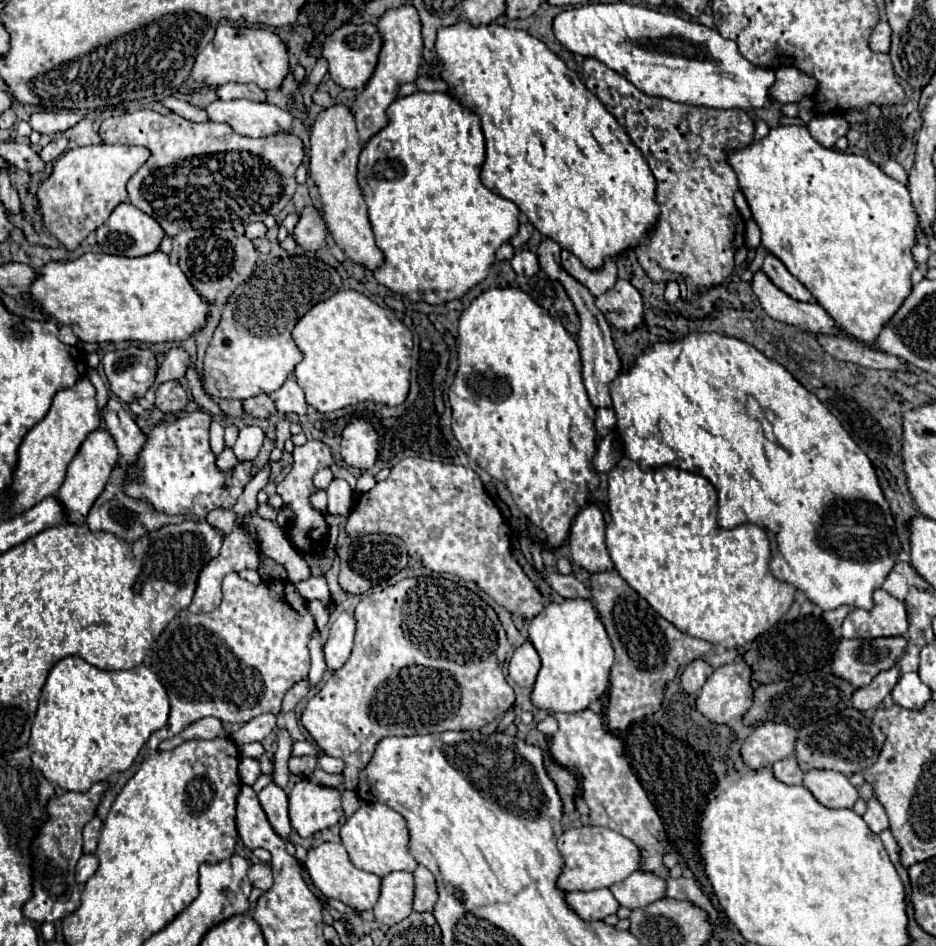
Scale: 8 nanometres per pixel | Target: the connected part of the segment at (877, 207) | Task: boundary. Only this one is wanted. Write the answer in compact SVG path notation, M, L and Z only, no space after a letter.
M783 125L783 127L775 127L769 131L767 137L763 137L763 141L755 143L755 145L747 145L741 151L735 151L729 155L729 163L733 167L733 171L739 177L739 187L745 193L745 199L751 207L751 213L755 217L755 221L759 223L761 229L761 243L767 247L769 253L773 253L775 257L779 257L783 261L783 265L789 269L789 273L793 277L797 277L807 289L809 293L815 297L815 301L833 317L835 325L845 331L849 337L865 343L865 345L873 345L883 329L883 325L897 313L897 309L903 305L903 301L907 299L907 295L911 293L911 273L917 267L911 249L917 243L915 241L915 229L917 229L917 215L915 215L915 207L911 203L911 195L909 189L905 185L901 185L899 181L891 179L889 175L885 175L875 163L871 163L869 159L865 159L863 155L853 155L853 153L841 153L841 151L833 151L833 149L825 149L821 143L817 143L809 129L805 125Z

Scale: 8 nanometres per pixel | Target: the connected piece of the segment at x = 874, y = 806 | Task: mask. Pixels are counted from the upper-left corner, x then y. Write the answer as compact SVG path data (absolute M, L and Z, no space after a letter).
M871 797L871 799L867 801L867 811L865 811L863 819L865 819L865 823L869 825L869 829L871 829L873 833L881 833L881 831L889 829L887 813L885 813L883 805L881 805L875 797Z

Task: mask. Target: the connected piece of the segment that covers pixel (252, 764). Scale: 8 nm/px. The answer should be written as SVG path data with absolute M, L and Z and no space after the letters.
M241 757L241 765L239 765L239 777L241 777L241 781L245 785L253 785L259 775L261 775L261 769L259 769L257 759Z

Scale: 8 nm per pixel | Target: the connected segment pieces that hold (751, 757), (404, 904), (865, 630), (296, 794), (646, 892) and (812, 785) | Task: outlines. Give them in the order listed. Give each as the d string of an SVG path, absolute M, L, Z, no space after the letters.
M763 723L761 727L753 729L753 733L743 741L741 759L753 771L763 769L763 767L771 767L775 761L781 761L781 759L791 757L795 753L795 739L797 739L797 731L793 727L789 727L785 723Z
M395 871L383 877L381 881L381 895L373 909L377 921L381 925L395 925L403 921L413 911L413 875Z
M877 589L875 607L871 611L853 609L843 621L843 637L875 639L875 637L899 637L907 631L905 605L891 597L887 591Z
M301 779L289 795L289 819L299 837L311 837L317 831L333 827L339 823L341 815L343 809L339 789Z
M635 871L627 879L609 887L621 907L637 909L665 897L665 881L653 873Z
M807 771L803 787L807 787L811 795L829 809L853 807L859 799L857 789L839 771Z

